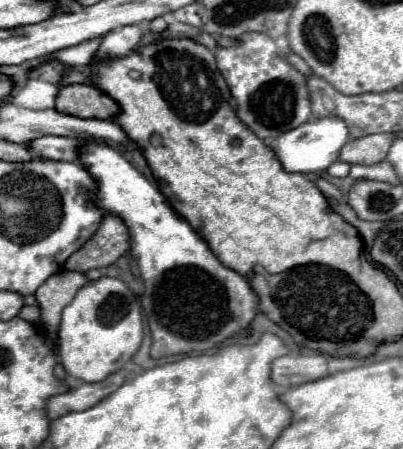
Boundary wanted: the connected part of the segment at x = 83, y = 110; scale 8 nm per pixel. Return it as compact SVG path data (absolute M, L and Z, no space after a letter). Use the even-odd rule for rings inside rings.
M92 84L62 86L62 90L56 96L56 110L78 118L100 118L100 120L110 120L120 112L118 104Z

